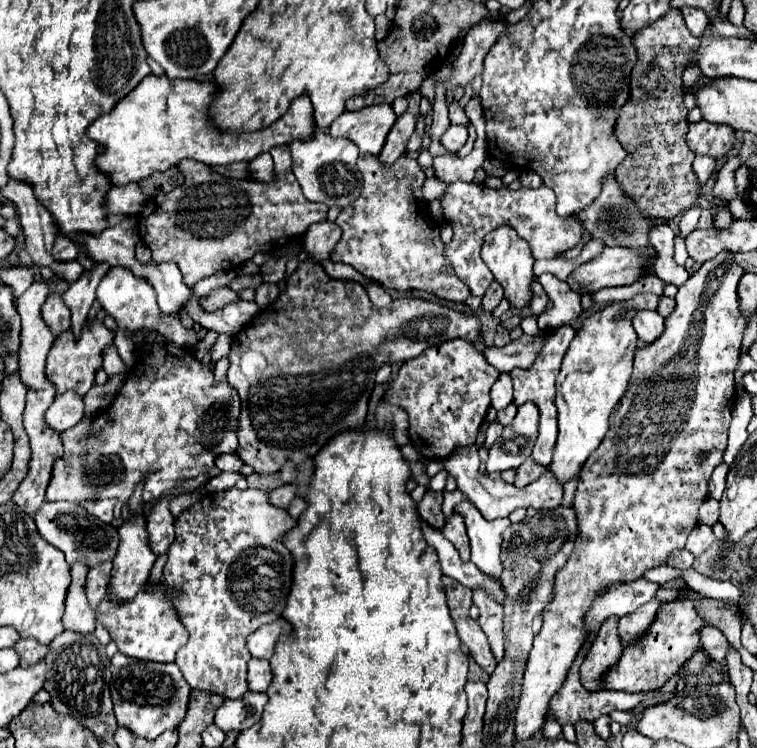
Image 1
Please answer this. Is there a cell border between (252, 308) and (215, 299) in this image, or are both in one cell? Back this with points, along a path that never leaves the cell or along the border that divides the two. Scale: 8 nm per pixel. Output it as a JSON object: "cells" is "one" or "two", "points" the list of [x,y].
{"cells":"two","points":[[200,304],[200,307],[205,312],[213,313],[215,310],[224,308],[227,304],[240,300]]}

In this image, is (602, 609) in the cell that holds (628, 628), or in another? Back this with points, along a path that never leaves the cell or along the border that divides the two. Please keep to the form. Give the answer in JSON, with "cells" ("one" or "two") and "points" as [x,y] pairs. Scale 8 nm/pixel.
{"cells":"two","points":[[620,617],[632,614],[637,608],[651,600],[652,597],[656,597]]}

